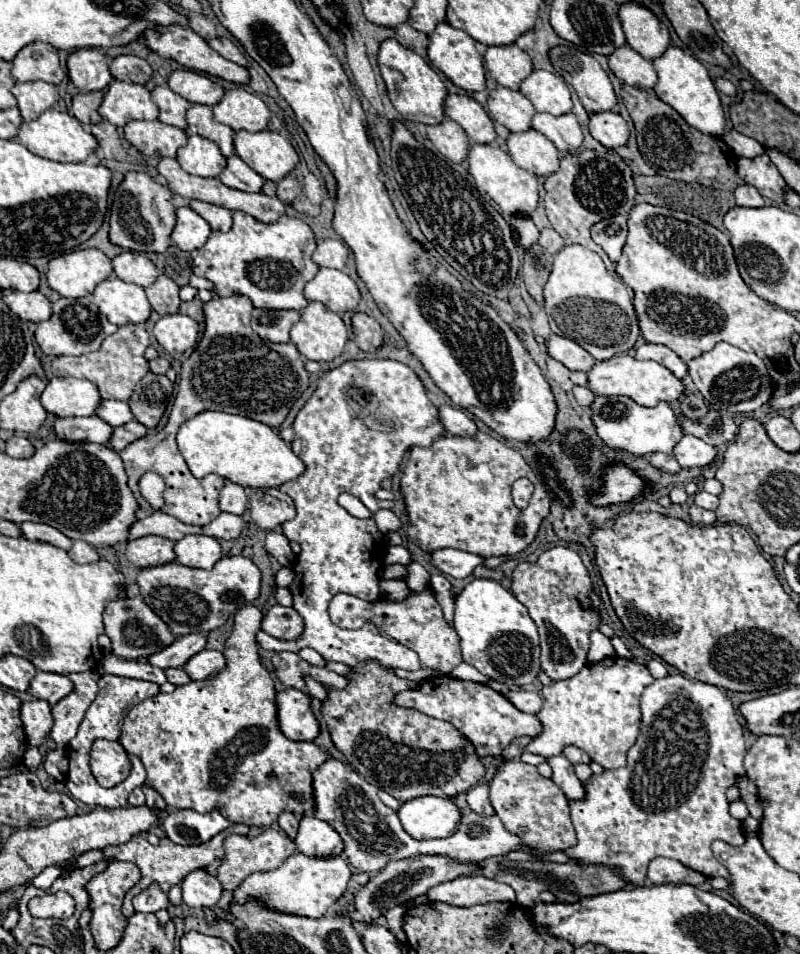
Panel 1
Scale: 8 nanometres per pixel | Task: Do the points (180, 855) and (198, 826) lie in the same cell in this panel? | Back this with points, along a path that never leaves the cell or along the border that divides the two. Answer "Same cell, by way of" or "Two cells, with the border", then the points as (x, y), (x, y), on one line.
Two cells, with the border (163, 835), (170, 838), (174, 844), (184, 846), (198, 845), (207, 842), (216, 834), (226, 831), (226, 828), (229, 828), (231, 823)

